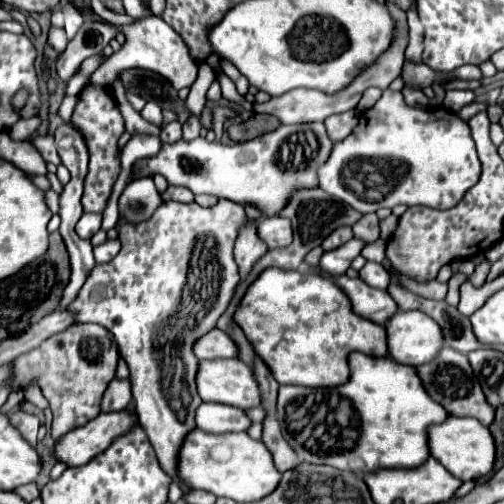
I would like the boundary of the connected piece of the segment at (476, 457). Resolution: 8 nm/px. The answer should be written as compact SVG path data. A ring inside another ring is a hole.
M448 417L440 425L430 425L428 441L430 441L428 443L430 455L438 459L452 475L456 475L462 481L476 481L480 477L486 477L494 467L494 457L496 457L494 437L490 435L488 427L484 427L476 419Z

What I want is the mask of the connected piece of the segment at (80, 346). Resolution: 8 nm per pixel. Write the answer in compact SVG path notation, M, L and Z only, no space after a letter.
M74 323L64 333L52 335L26 355L20 355L10 363L10 389L20 391L30 381L38 381L42 395L48 399L54 421L52 421L52 439L58 441L62 435L84 427L90 419L100 415L102 395L116 375L118 363L118 345L114 339L106 339L106 329L96 323Z

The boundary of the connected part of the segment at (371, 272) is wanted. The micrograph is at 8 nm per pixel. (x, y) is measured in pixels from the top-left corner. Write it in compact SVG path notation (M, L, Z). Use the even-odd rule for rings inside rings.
M368 261L362 269L360 269L360 277L370 283L370 287L376 287L376 289L386 289L388 287L388 281L390 281L390 275L386 273L386 269L378 263L372 263Z

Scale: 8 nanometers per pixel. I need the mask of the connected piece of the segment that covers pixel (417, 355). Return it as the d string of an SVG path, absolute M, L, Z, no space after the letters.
M400 311L386 323L390 357L402 365L430 363L444 345L442 327L422 311Z

